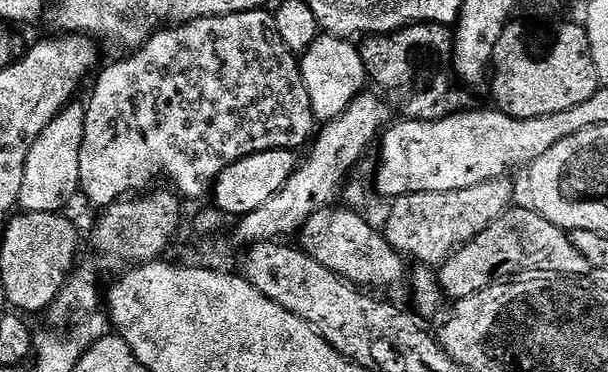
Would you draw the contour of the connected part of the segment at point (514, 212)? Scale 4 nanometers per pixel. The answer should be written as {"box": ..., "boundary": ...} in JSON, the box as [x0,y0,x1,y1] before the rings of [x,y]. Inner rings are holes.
{"box":[437,207,592,299],"boundary":[[[512,207],[502,213],[481,235],[469,243],[460,245],[442,265],[437,276],[440,288],[451,299],[473,295],[485,287],[496,284],[500,279],[511,279],[516,275],[537,273],[563,273],[566,277],[586,277],[592,272],[589,259],[573,247],[569,233],[555,226],[549,219],[531,207]]]}

